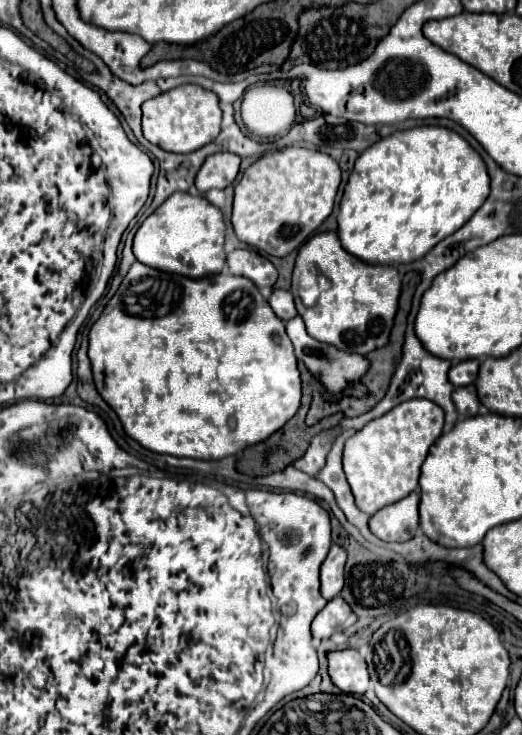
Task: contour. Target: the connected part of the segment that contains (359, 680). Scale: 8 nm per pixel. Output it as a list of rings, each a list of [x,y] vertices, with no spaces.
[[[342,649],[328,655],[328,673],[332,683],[344,693],[364,695],[368,689],[368,667],[354,649]]]

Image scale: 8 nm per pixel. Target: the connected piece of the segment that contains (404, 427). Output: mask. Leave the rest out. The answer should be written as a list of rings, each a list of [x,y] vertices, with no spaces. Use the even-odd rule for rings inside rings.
[[[410,399],[378,419],[366,423],[344,445],[344,473],[354,495],[356,507],[374,515],[382,507],[396,503],[418,489],[420,467],[430,445],[440,437],[444,413],[428,399]]]

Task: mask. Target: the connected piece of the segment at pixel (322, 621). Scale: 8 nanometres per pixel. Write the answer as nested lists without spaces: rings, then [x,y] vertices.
[[[336,597],[328,601],[326,607],[312,621],[312,637],[316,641],[322,641],[338,631],[348,629],[354,623],[356,623],[356,615],[352,613],[350,605],[342,597]]]

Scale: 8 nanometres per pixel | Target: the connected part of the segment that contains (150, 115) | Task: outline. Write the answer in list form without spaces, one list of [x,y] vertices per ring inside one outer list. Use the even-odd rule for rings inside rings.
[[[180,85],[166,93],[160,93],[154,99],[148,99],[142,105],[142,133],[152,143],[164,151],[172,153],[192,153],[208,145],[220,133],[222,111],[218,99],[212,91],[206,91],[198,85]]]

